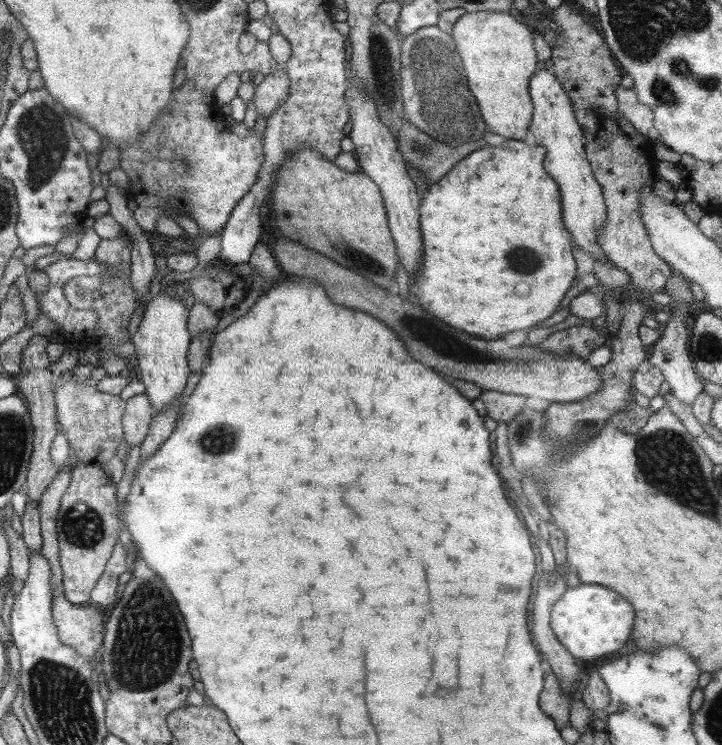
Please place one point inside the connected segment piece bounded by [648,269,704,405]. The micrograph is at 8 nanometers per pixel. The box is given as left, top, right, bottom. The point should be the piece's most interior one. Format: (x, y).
(670, 353)

